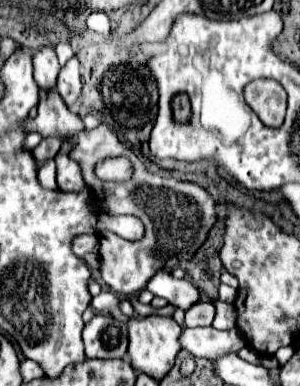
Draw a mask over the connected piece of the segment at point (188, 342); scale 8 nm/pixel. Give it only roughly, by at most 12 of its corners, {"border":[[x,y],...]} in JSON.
{"border":[[239,328],[183,330],[181,346],[217,360],[247,346]]}

